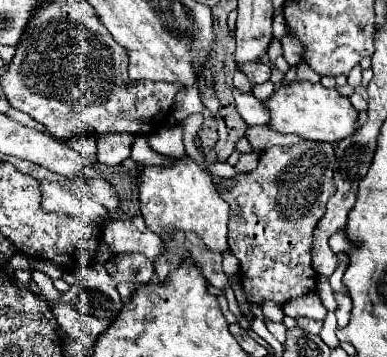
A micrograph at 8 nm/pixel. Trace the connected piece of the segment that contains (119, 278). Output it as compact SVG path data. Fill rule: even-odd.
M119 254L111 276L117 284L121 282L151 282L155 278L155 268L149 258L143 254Z

